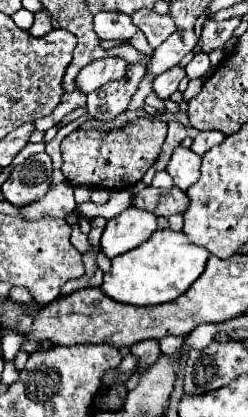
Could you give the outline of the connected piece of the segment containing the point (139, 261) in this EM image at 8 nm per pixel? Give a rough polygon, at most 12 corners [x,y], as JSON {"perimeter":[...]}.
{"perimeter":[[157,229],[111,261],[103,293],[161,305],[205,271],[209,251]]}

